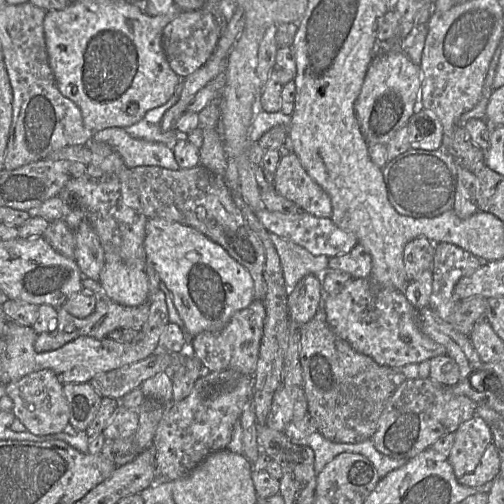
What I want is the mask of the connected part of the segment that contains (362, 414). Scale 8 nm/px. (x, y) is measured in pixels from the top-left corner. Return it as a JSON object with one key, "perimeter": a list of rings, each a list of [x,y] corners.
{"perimeter":[[[323,308],[301,326],[299,358],[303,371],[303,389],[307,398],[308,414],[315,421],[317,431],[336,443],[359,443],[371,439],[388,399],[396,390],[393,377],[396,370],[377,364],[371,357],[355,351],[339,338],[327,323]]]}

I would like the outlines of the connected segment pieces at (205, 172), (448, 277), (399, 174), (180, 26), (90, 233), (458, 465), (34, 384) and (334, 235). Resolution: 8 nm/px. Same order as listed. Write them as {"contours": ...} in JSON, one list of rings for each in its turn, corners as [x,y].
{"contours":[[[[201,164],[189,168],[170,170],[158,166],[138,166],[130,169],[136,182],[136,192],[143,212],[148,219],[164,219],[190,226],[213,242],[219,244],[239,264],[245,267],[254,284],[254,296],[263,301],[265,281],[263,277],[266,255],[263,244],[248,226],[223,177]]],[[[451,243],[434,244],[433,283],[428,307],[455,330],[470,336],[475,323],[455,321],[454,308],[458,300],[453,291],[459,279],[475,272],[483,264],[483,260]]],[[[410,147],[404,153],[387,161],[382,173],[388,199],[398,213],[414,218],[434,218],[453,209],[457,190],[457,162],[444,148],[424,150]]],[[[209,9],[181,11],[162,33],[163,49],[171,69],[180,78],[185,78],[201,68],[213,54],[220,36],[221,26]]],[[[81,223],[74,231],[74,236],[74,259],[83,277],[98,281],[105,263],[104,250],[97,234],[89,224]]],[[[474,416],[458,427],[447,459],[457,479],[475,470],[484,451],[492,442],[490,426],[480,416]]],[[[52,370],[35,371],[10,382],[5,385],[5,393],[13,402],[12,413],[15,418],[32,434],[59,433],[69,423],[69,408],[63,393],[63,384]]],[[[266,208],[255,211],[255,214],[269,233],[274,233],[287,239],[316,256],[324,255],[331,258],[340,254],[346,254],[357,244],[356,236],[353,233],[340,229],[331,218],[317,217],[306,211],[297,214],[270,212]]]]}

